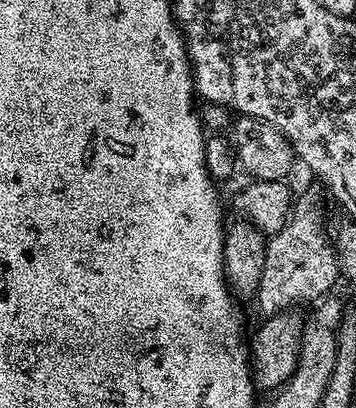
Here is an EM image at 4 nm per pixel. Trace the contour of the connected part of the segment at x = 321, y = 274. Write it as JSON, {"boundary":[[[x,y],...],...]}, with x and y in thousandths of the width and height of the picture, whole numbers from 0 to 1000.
{"boundary":[[[904,468],[862,471],[826,493],[806,549],[756,581],[744,613],[744,652],[722,718],[739,770],[770,770],[851,750],[860,735],[893,738],[955,684],[952,632],[924,569],[907,561]]]}

